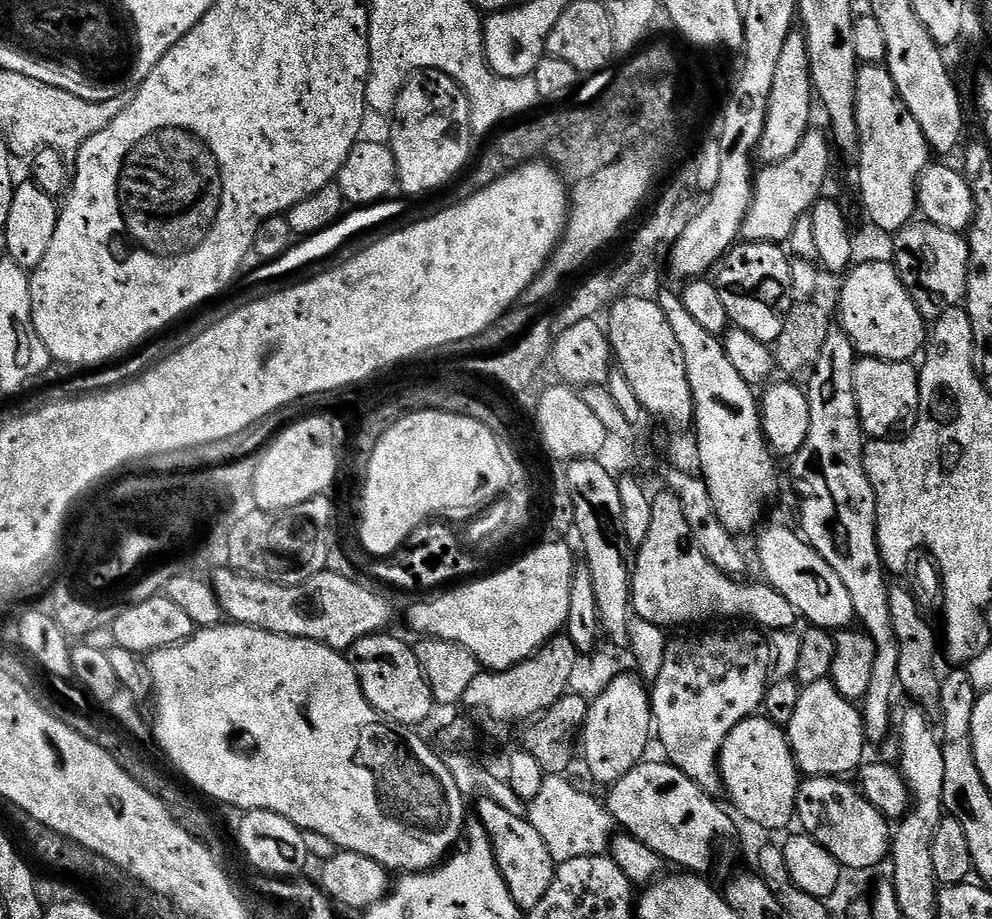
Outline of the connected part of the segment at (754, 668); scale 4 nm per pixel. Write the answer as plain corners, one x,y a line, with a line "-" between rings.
736,626
733,632
700,632
697,636
669,639
664,645
661,670
650,688
654,736
664,747
667,763
674,765
686,778
709,794
721,791
718,775
720,751
734,726
764,707
764,697
774,676
774,652
764,641
765,633
752,626

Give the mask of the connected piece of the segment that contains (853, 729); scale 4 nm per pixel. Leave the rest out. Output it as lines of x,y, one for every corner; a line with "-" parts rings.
831,679
801,687
794,716
786,725
788,741
796,759
796,767
805,777
847,777
865,763
864,717
853,701
846,699
832,684

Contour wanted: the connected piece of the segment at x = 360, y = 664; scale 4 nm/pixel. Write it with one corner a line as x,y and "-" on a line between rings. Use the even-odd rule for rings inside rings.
388,635
367,636
354,642
354,646
347,649
346,658
352,663
362,694
372,709
395,724
415,729
434,709
432,691
418,666
413,645
403,644
398,637

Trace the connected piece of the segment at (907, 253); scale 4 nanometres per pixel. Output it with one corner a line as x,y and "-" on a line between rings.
914,218
905,228
895,232
891,240
891,263
895,264
902,286
906,286
925,321
934,322
946,310
957,307
963,301
968,281
968,242
961,233
942,230
942,226
934,226
929,220

